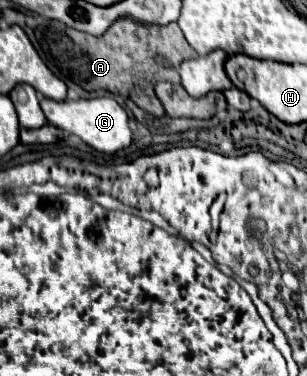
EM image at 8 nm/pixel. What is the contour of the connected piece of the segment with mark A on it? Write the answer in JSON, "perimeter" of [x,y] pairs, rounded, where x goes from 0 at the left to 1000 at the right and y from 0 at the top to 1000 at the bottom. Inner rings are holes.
{"perimeter":[[[414,48],[381,53],[336,96],[296,96],[277,85],[257,85],[244,74],[225,74],[205,59],[147,59],[140,74],[127,74],[127,112],[147,133],[147,165],[173,181],[173,191],[205,197],[212,207],[238,213],[264,234],[309,245],[309,239],[355,239],[368,250],[401,250],[427,261],[453,287],[472,298],[524,314],[537,309],[537,293],[505,255],[505,223],[524,213],[583,218],[577,176],[596,160],[642,154],[642,138],[616,122],[603,106],[590,74],[564,59],[544,69],[466,69],[440,64]],[[537,144],[557,160],[557,181],[524,181],[505,170],[498,149]]]}

